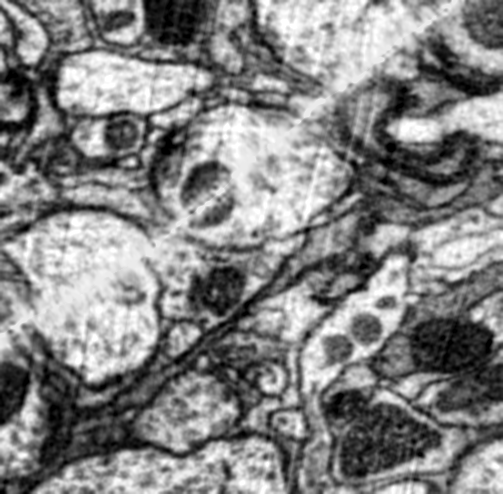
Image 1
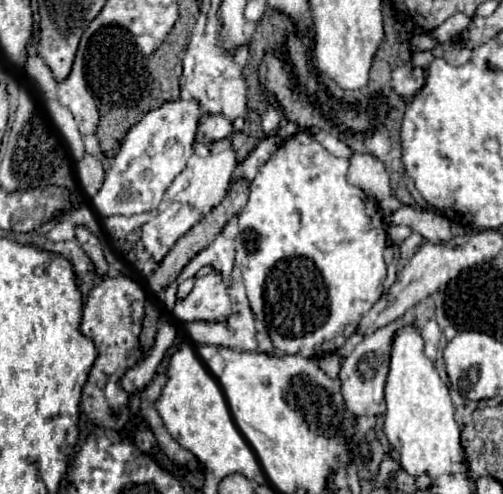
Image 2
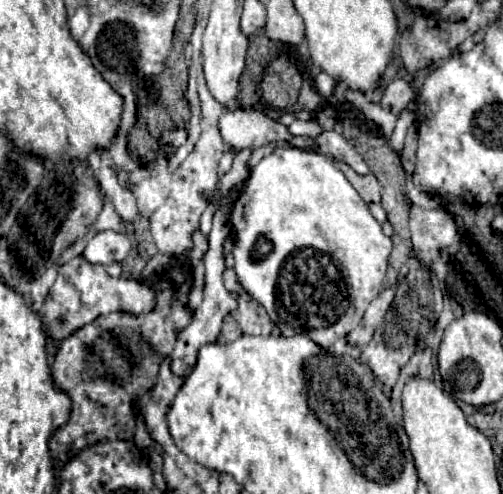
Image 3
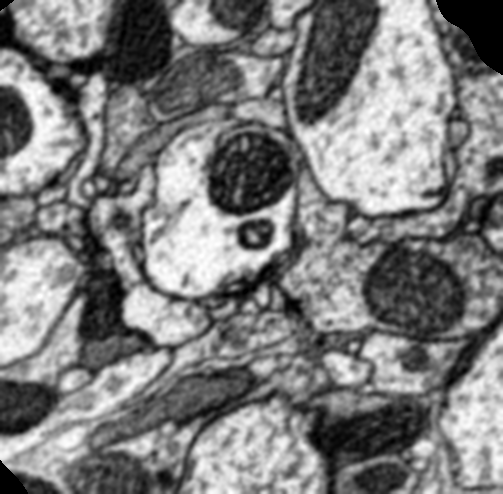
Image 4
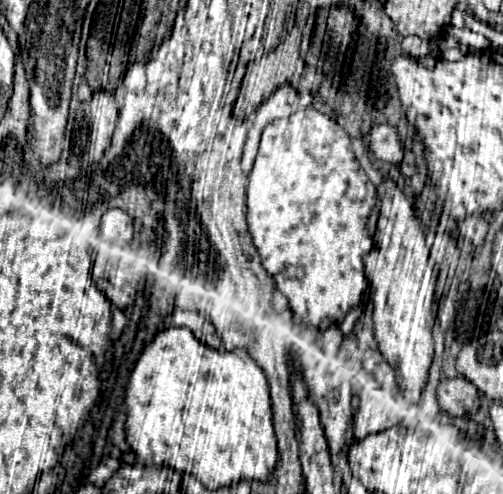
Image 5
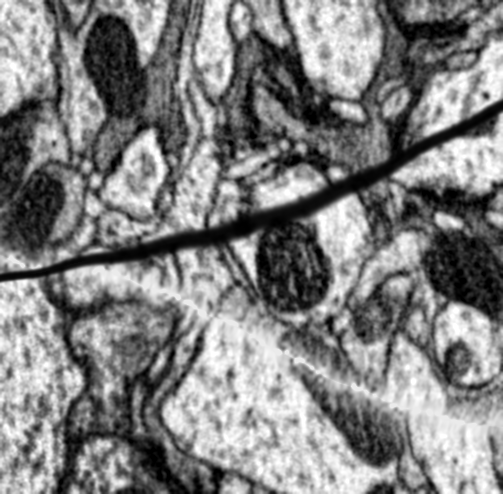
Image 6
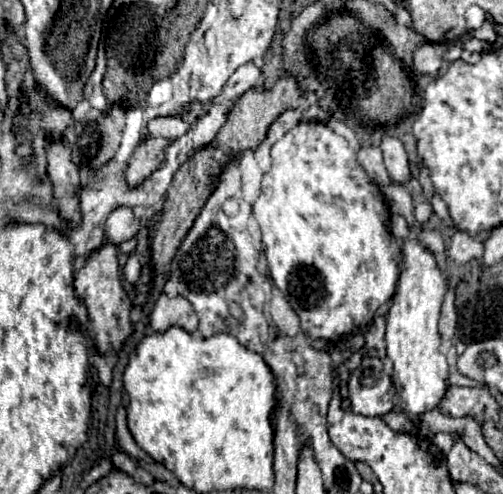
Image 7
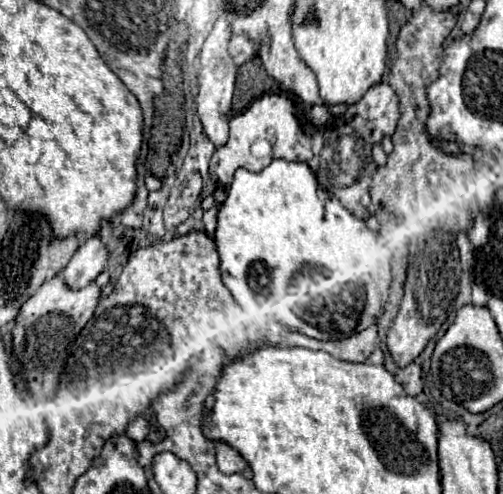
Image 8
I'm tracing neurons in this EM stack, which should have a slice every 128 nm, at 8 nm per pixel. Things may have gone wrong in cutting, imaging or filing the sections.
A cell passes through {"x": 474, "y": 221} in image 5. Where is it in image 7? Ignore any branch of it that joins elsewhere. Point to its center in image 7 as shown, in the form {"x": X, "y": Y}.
{"x": 463, "y": 248}

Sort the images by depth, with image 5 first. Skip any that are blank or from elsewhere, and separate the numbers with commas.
5, 7, 1, 2, 6, 3, 4, 8

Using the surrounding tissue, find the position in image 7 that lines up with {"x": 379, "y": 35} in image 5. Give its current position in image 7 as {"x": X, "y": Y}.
{"x": 395, "y": 44}

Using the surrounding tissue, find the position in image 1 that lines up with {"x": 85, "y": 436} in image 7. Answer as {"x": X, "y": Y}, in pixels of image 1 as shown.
{"x": 80, "y": 452}

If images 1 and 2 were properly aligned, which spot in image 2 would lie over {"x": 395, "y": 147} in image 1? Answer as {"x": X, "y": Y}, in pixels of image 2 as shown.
{"x": 329, "y": 88}

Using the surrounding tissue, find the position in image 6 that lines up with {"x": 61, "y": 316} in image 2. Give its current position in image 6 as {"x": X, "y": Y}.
{"x": 52, "y": 321}

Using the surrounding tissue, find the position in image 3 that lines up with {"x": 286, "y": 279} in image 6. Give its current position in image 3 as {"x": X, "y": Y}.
{"x": 301, "y": 303}

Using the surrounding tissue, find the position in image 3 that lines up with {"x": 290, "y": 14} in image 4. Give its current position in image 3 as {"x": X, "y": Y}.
{"x": 419, "y": 413}

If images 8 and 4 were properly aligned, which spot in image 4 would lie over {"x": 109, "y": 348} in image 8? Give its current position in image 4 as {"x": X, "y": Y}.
{"x": 411, "y": 301}

